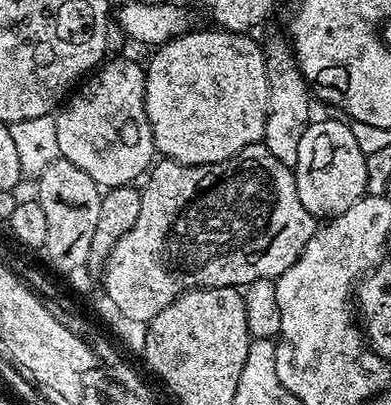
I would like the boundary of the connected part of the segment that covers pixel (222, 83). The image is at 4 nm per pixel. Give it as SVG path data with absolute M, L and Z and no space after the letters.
M192 30L186 32L184 36L179 36L175 40L168 40L165 44L160 44L154 49L151 61L146 61L145 90L143 91L143 101L145 110L149 118L149 126L153 134L155 151L160 157L168 160L175 160L178 164L216 164L222 160L228 160L238 154L245 146L258 144L263 139L265 130L265 118L267 117L267 103L269 102L269 86L267 85L267 58L261 44L254 40L254 35L241 32L225 32L214 30L215 32L198 32Z

